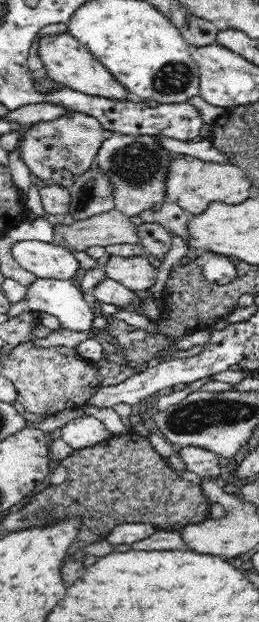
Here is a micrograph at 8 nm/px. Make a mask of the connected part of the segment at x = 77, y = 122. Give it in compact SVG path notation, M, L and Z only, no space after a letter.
M66 112L55 120L37 121L26 126L21 133L19 144L16 146L17 154L20 161L26 164L29 172L34 173L36 179L46 181L48 185L61 185L68 188L76 181L76 177L80 177L82 173L91 169L92 161L94 161L101 143L105 140L102 134L103 130L102 123L87 113Z

